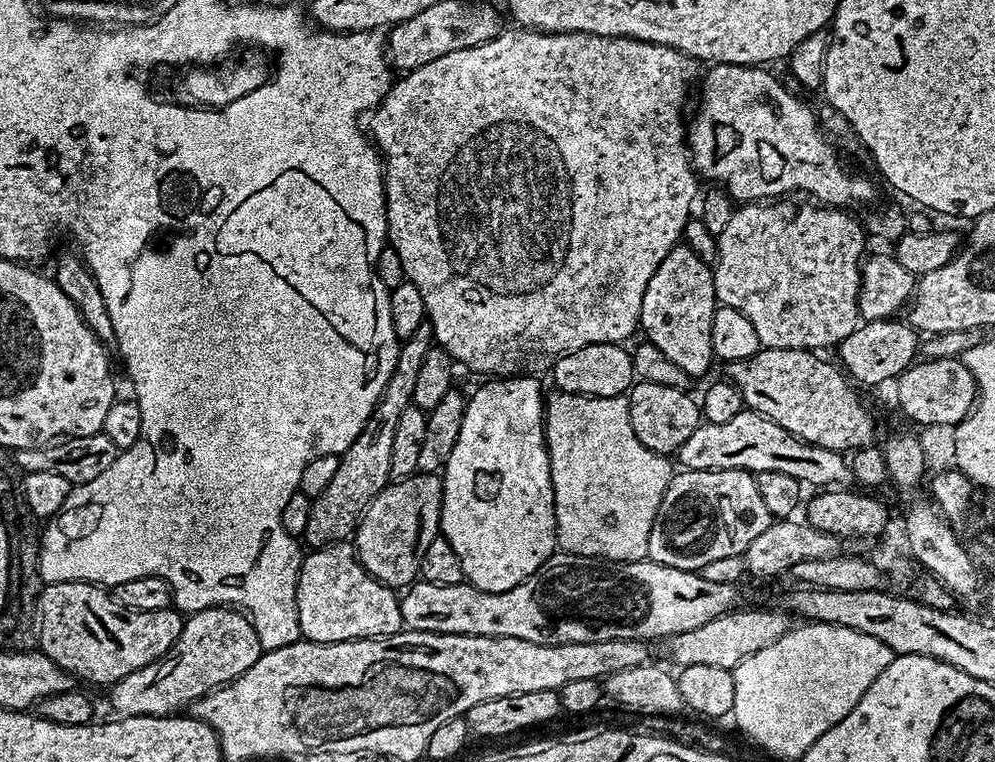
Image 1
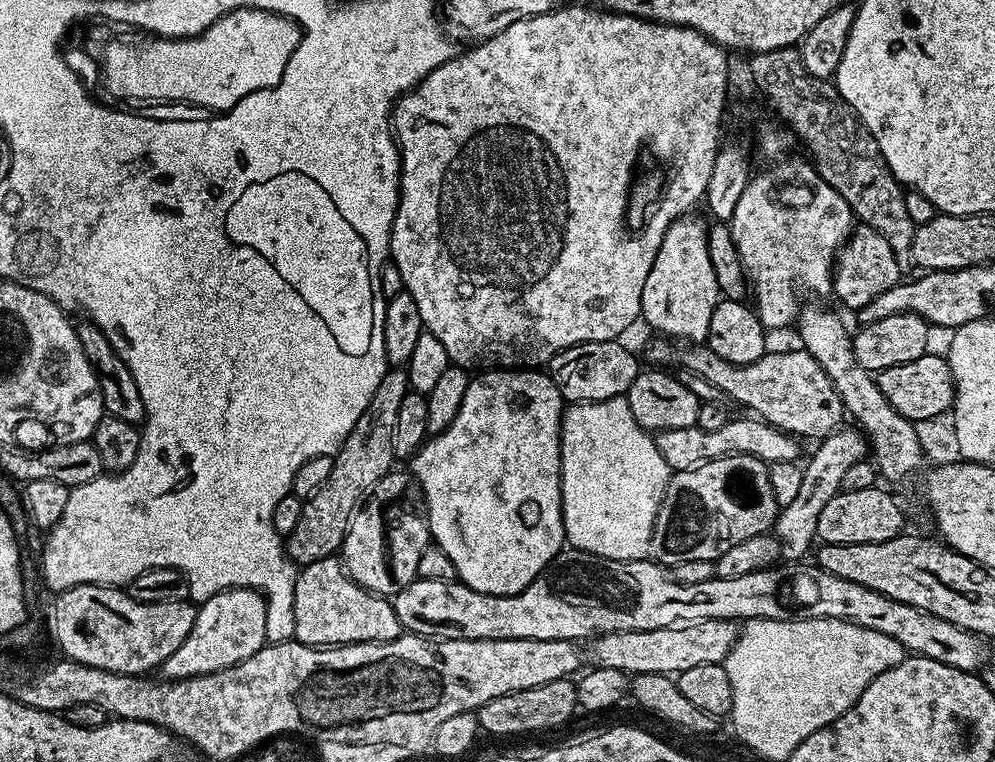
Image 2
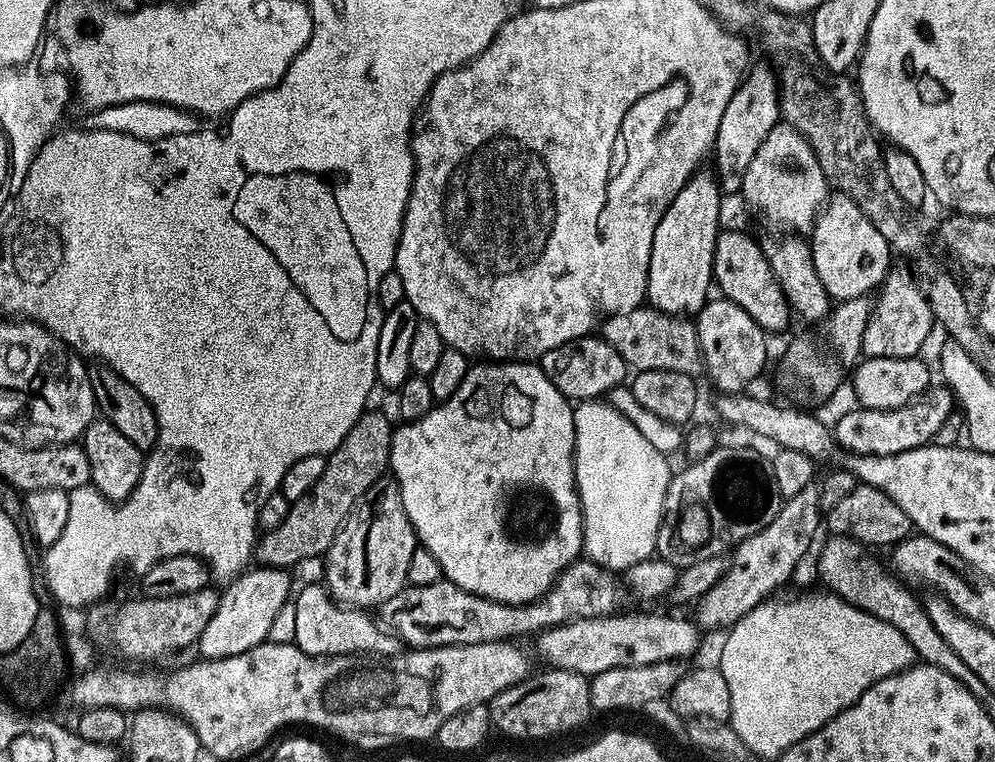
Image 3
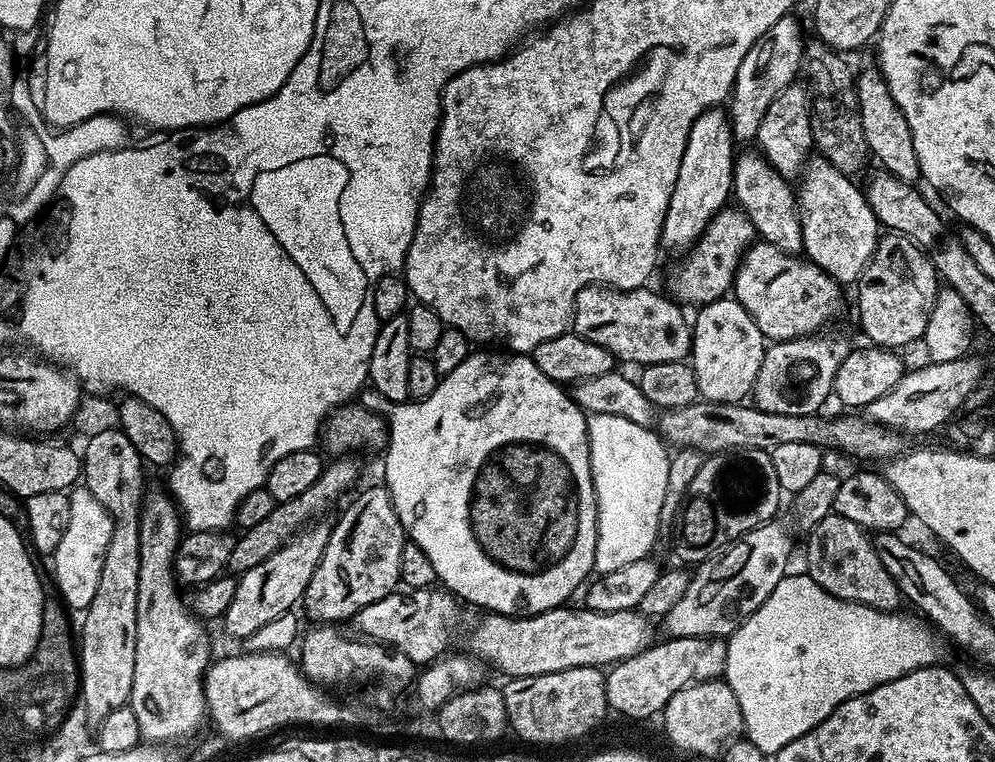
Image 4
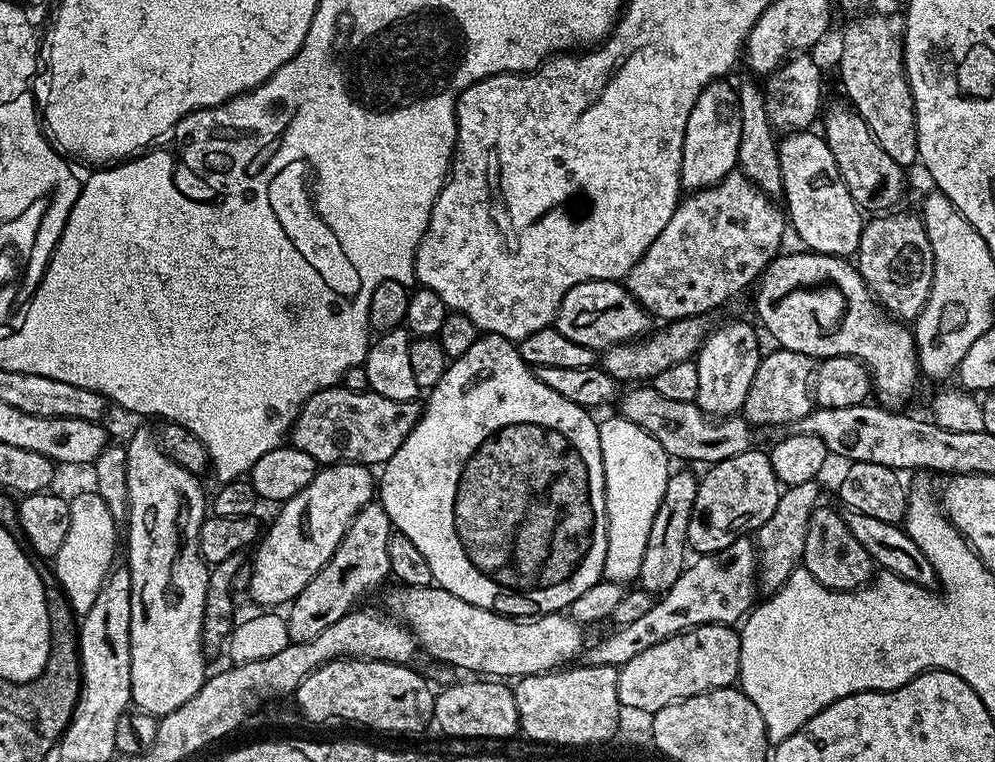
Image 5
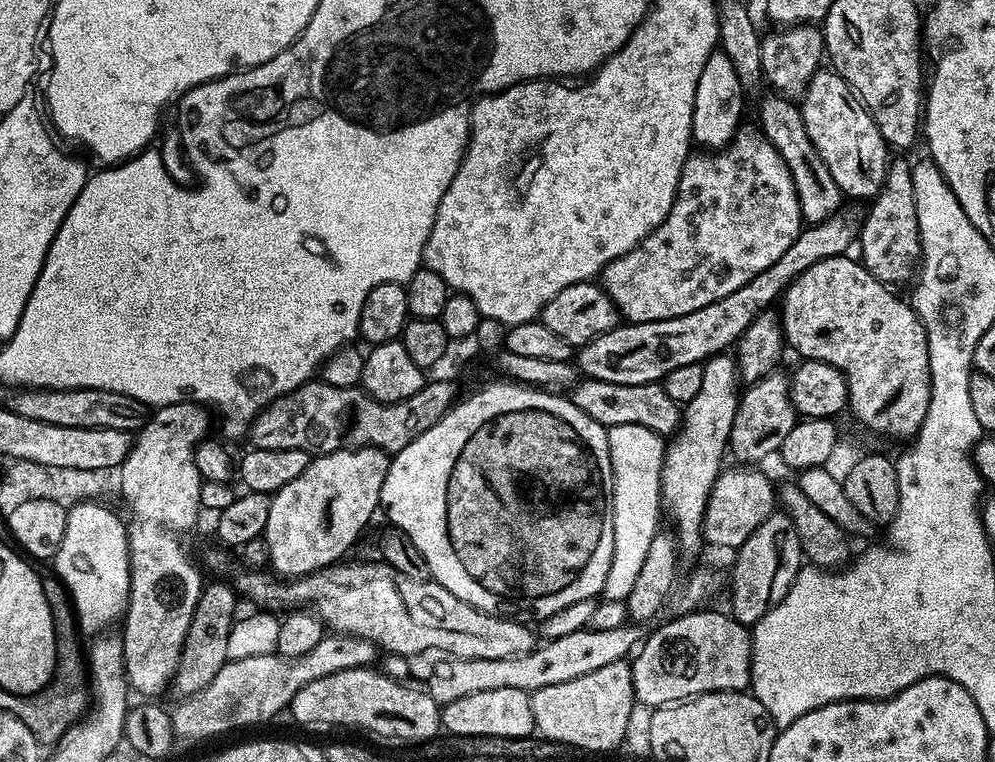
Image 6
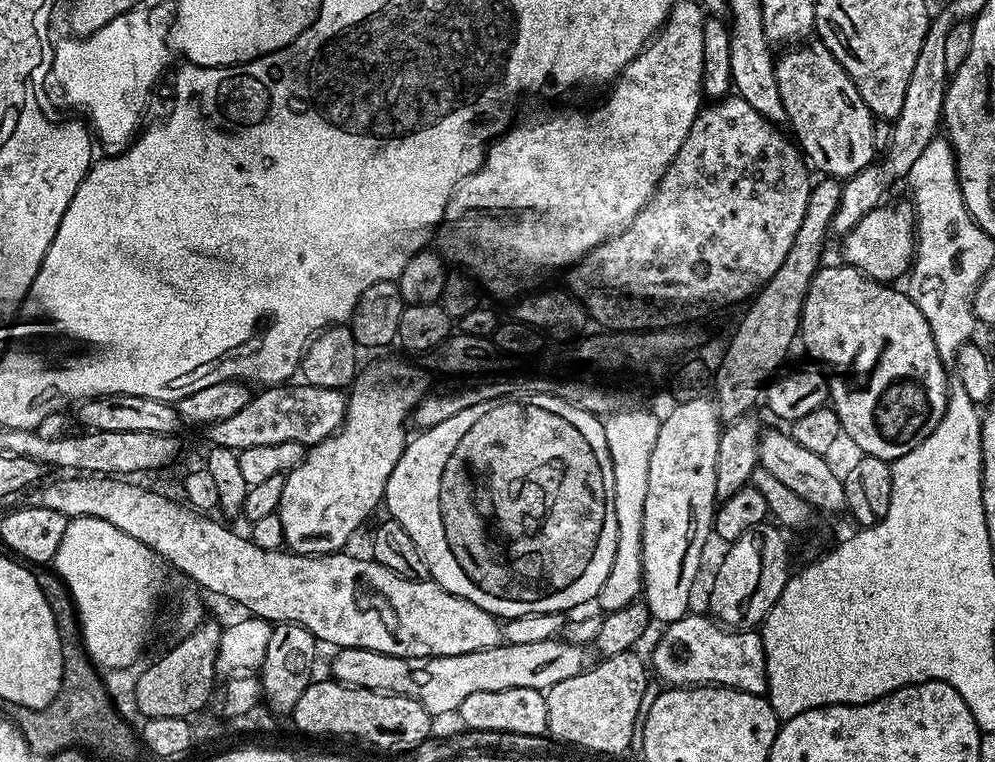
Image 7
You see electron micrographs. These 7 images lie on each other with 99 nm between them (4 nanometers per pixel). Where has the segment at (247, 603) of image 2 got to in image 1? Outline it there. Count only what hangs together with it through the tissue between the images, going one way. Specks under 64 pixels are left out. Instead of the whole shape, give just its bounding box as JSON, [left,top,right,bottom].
[111,606,261,716]

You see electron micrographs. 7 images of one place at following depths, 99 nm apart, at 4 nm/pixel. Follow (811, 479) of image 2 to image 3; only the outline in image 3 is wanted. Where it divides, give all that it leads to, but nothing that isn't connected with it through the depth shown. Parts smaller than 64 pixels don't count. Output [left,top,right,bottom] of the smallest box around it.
[695,386,954,630]

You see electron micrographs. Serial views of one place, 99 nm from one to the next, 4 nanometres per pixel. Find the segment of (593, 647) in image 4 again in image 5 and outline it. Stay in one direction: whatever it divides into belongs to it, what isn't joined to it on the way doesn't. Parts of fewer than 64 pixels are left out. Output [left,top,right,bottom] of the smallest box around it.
[387,586,586,678]

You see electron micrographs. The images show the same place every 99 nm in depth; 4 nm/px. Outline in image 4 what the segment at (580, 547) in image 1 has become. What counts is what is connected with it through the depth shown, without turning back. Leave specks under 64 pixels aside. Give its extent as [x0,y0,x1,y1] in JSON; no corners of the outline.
[588,414,670,574]

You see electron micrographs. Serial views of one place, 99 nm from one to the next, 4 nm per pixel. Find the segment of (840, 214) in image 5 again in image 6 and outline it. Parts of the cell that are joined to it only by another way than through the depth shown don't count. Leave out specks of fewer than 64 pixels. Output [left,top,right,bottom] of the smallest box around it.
[758,94,842,225]

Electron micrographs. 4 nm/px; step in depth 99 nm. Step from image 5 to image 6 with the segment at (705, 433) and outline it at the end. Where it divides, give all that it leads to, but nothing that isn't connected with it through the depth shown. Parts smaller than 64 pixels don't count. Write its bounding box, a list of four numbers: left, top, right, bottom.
[570,378,682,436]

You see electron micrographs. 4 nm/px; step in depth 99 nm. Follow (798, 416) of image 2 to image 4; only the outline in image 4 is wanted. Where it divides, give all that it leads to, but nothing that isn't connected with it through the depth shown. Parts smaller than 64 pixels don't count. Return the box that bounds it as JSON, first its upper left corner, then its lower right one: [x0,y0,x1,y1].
[571,284,692,366]

